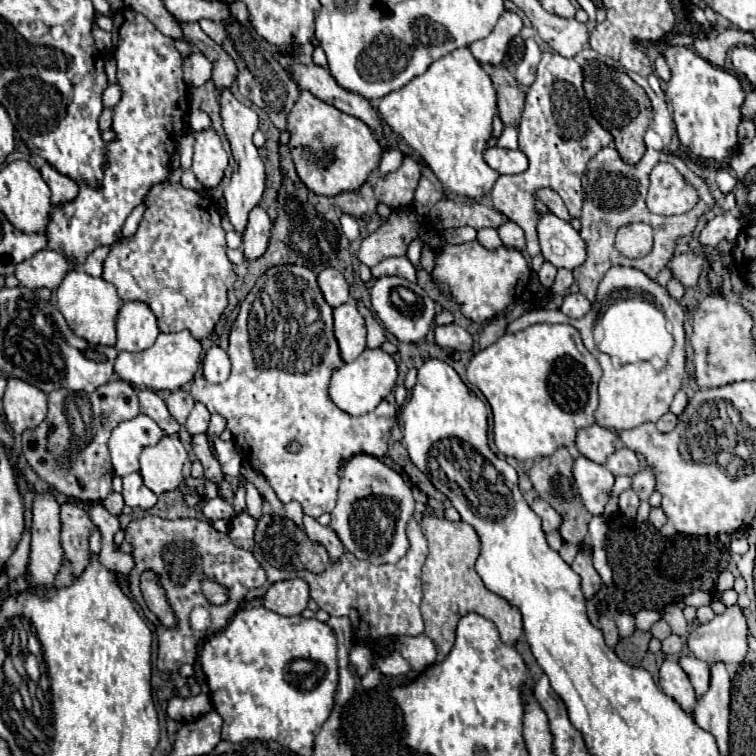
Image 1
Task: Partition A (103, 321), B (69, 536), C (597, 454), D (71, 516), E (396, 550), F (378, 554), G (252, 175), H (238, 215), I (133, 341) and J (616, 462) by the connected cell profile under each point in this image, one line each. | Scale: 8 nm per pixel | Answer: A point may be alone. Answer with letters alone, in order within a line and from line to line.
A
B D
C
E F
G H
I
J

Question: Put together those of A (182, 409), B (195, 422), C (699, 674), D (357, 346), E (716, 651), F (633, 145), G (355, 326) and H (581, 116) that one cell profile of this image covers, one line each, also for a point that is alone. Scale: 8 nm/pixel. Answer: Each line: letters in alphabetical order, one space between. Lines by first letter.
A
B
C
D G
E
F
H

